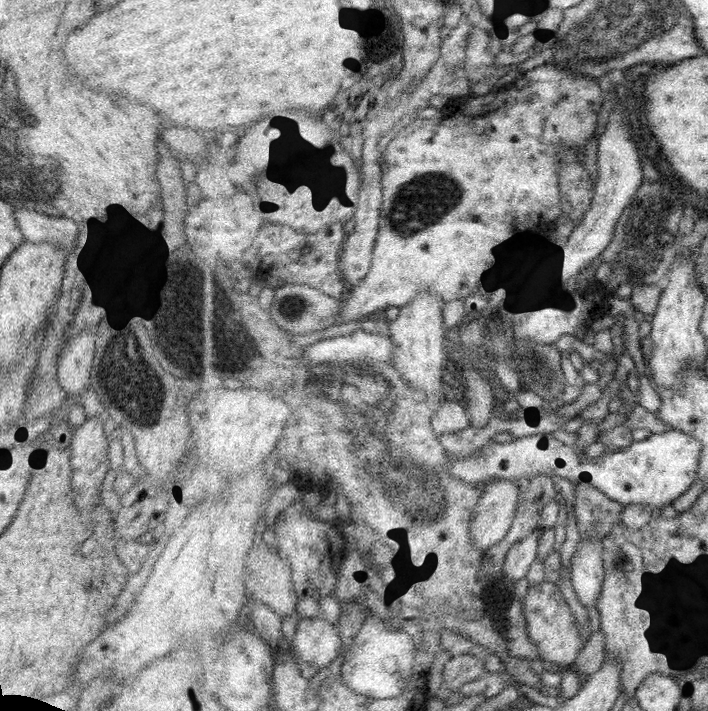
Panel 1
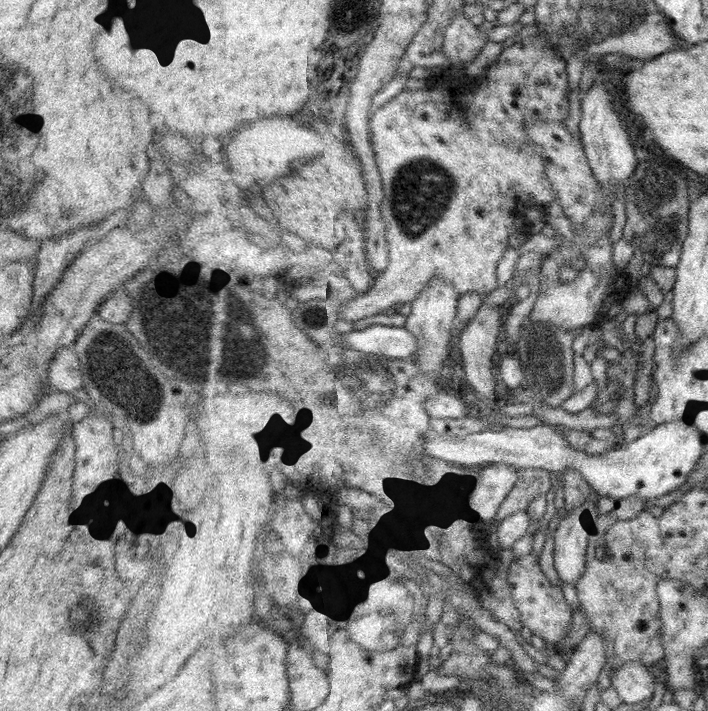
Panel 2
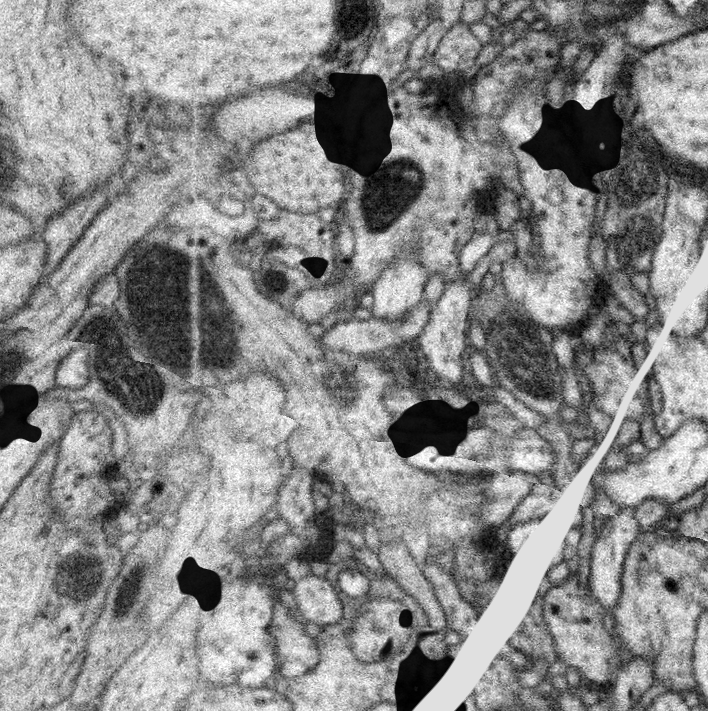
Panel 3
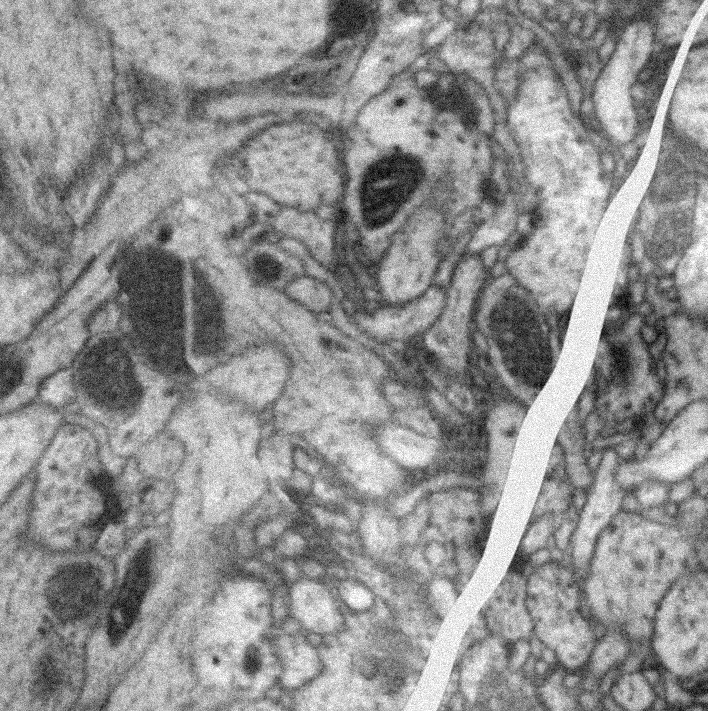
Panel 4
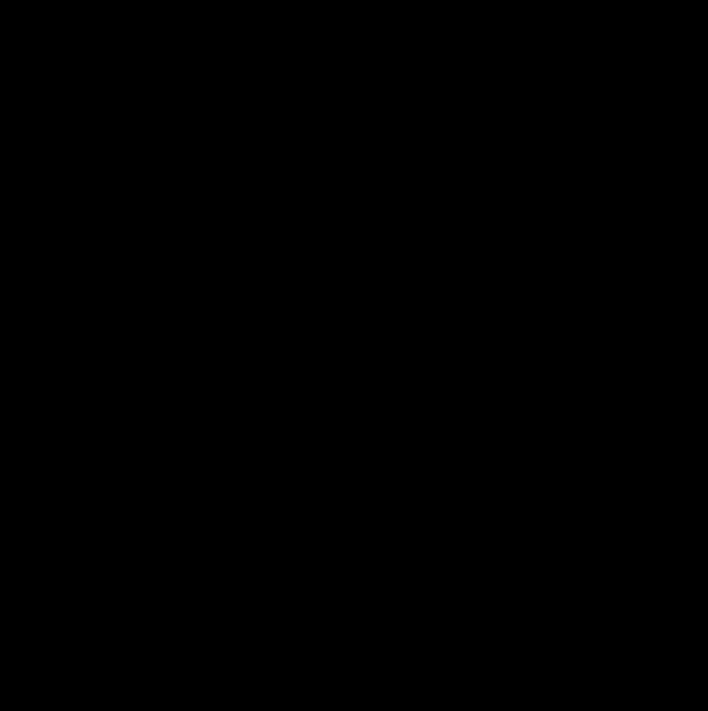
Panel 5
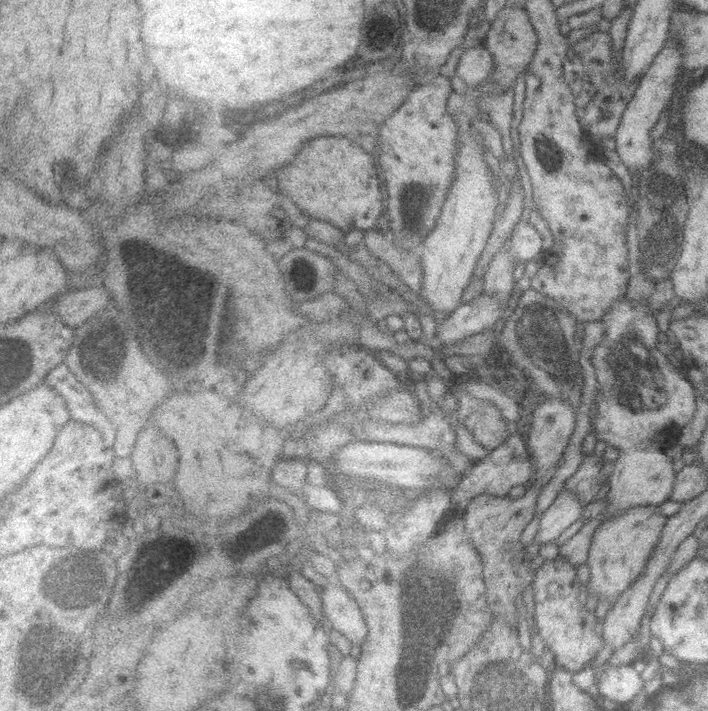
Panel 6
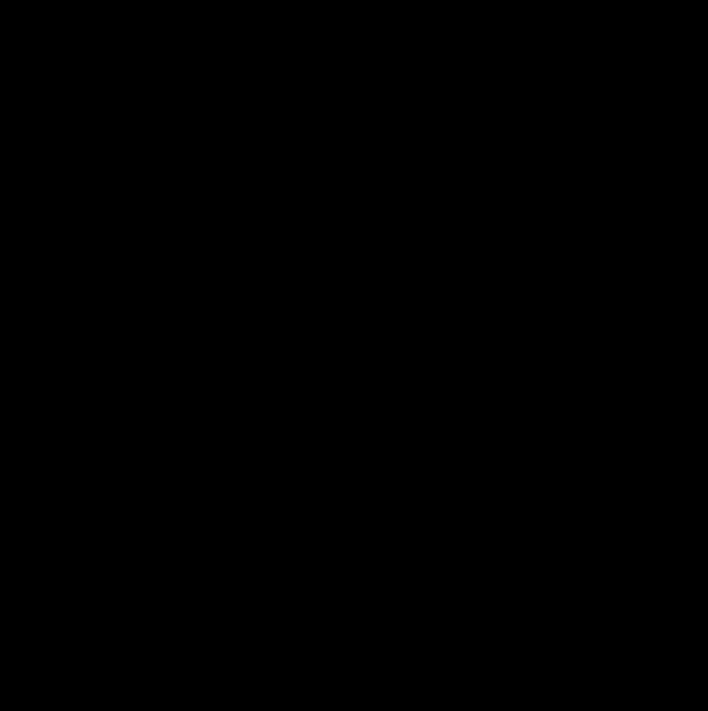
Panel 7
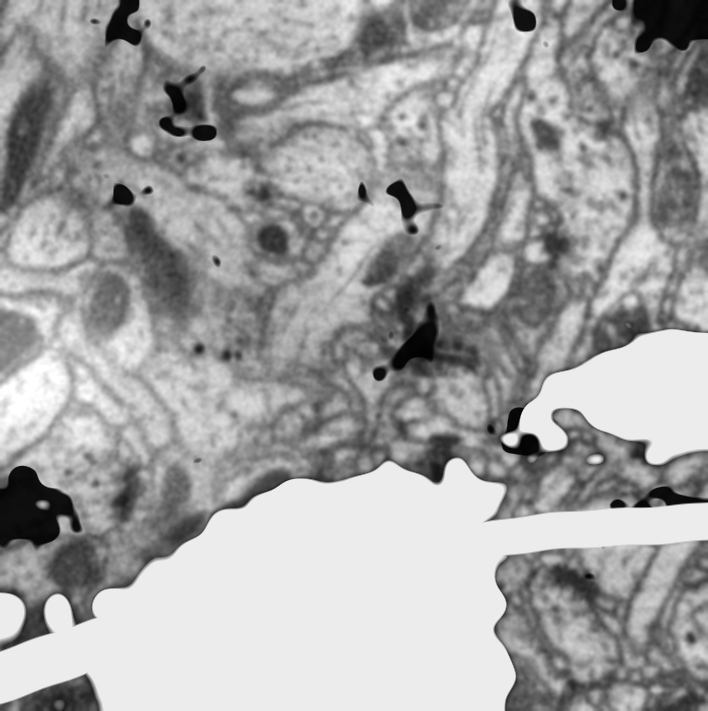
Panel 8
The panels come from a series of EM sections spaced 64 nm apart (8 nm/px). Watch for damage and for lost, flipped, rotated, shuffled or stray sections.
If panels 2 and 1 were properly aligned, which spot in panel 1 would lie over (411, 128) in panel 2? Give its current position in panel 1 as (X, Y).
(422, 150)

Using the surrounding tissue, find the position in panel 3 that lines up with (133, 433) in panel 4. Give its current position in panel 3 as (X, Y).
(148, 430)

